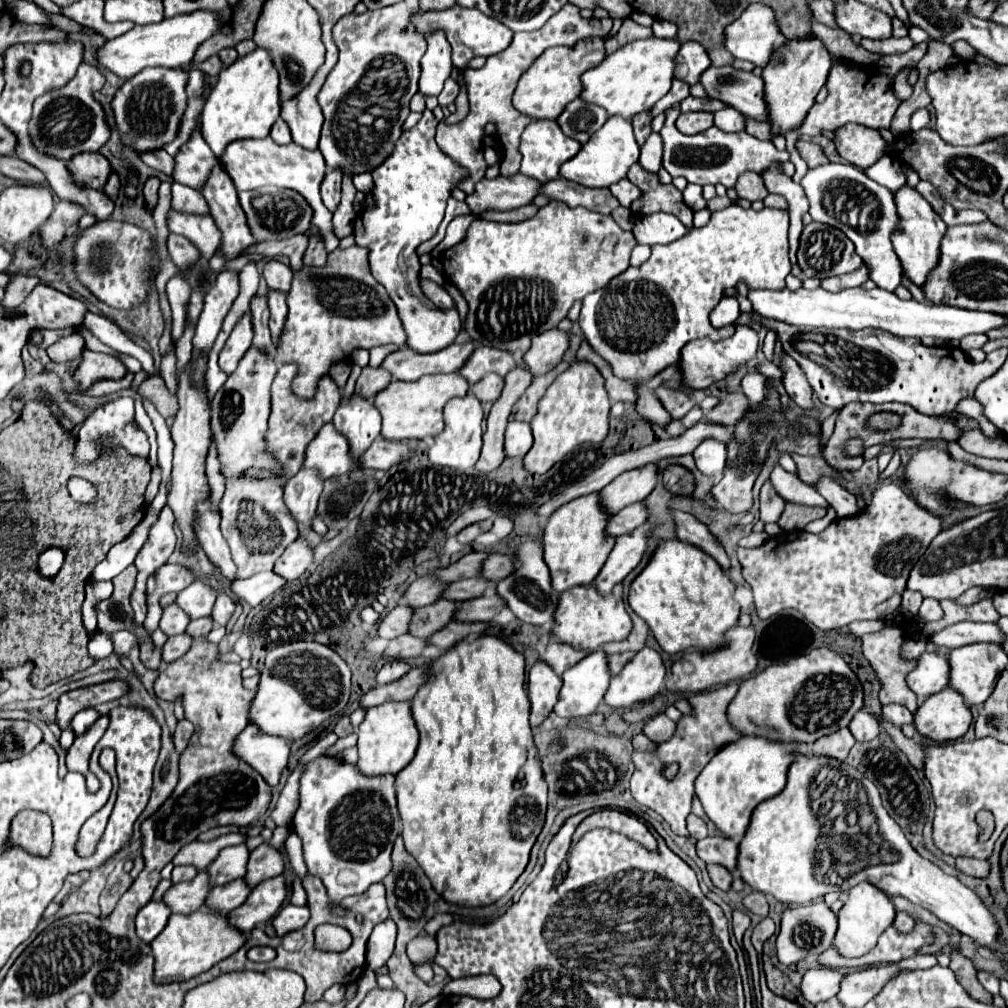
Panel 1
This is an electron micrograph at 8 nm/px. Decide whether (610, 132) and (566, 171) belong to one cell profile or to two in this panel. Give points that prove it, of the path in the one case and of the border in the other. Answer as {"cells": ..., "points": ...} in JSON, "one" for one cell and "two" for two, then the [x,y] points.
{"cells":"one","points":[[588,168]]}

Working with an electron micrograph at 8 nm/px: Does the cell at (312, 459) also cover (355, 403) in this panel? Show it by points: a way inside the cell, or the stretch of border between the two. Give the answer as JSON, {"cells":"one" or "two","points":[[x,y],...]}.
{"cells":"two","points":[[333,422],[335,429],[341,432],[342,436],[346,437],[346,440],[349,440],[351,455],[356,460]]}

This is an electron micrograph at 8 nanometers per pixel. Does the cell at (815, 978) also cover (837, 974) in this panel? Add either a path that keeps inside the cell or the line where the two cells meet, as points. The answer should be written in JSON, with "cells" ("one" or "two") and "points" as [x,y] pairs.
{"cells":"one","points":[[826,978]]}

